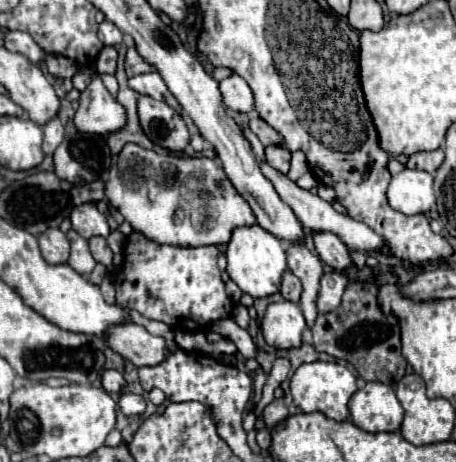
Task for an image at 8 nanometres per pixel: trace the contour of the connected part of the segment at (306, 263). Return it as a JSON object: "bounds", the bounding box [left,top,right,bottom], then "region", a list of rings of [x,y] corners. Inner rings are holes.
{"bounds":[287,244,323,328],"region":[[[289,244],[287,246],[287,266],[289,270],[301,280],[303,294],[299,306],[305,314],[307,326],[313,328],[319,312],[317,312],[317,296],[319,296],[319,280],[323,274],[323,264],[319,256],[311,254],[303,244]]]}

